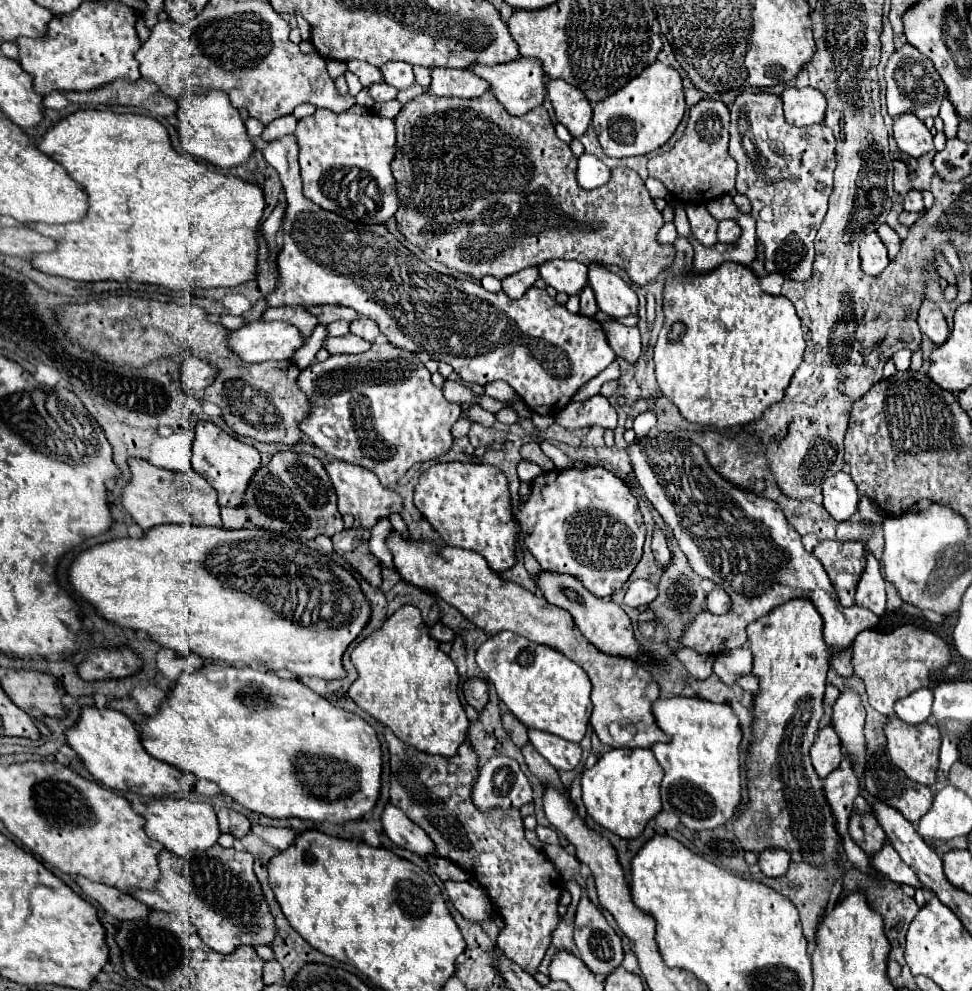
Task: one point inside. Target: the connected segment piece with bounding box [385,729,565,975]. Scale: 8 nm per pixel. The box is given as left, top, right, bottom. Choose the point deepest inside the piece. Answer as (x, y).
(434, 792)

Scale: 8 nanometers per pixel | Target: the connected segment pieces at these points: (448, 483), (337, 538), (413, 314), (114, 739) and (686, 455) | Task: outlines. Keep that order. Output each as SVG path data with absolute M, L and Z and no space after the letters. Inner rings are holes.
M459 461L435 463L421 473L415 485L415 507L441 535L445 545L481 553L497 575L509 571L517 563L515 549L519 545L521 549L529 551L543 569L551 573L573 575L597 597L611 597L617 593L643 555L645 525L637 507L637 499L631 495L631 489L625 481L601 465L591 465L585 469L567 467L545 471L531 481L529 497L519 505L517 513L513 513L507 477L497 467Z
M355 523L351 529L343 529L341 533L333 535L335 551L345 557L371 585L381 585L381 563L369 551L369 537L371 531Z
M285 135L285 137L279 137L271 143L267 143L267 147L263 149L263 155L265 155L265 161L275 167L281 175L281 183L283 183L283 189L285 189L285 197L287 197L287 213L285 213L285 221L283 221L283 247L281 247L281 253L277 257L277 265L279 265L279 277L281 277L281 285L279 289L275 289L271 295L265 297L265 303L267 307L283 307L283 305L303 305L303 307L311 307L311 305L343 305L343 307L351 307L355 309L359 315L363 317L369 317L373 319L381 333L389 339L389 343L393 343L395 347L401 347L405 351L411 351L411 353L429 353L431 359L437 359L437 361L445 361L449 363L455 373L465 381L465 383L479 383L479 385L485 385L485 383L491 383L495 381L497 377L505 383L509 383L515 393L527 403L527 407L531 407L535 413L539 415L557 415L559 409L563 409L571 397L575 395L575 391L579 387L583 387L587 381L591 381L593 377L597 377L603 369L607 369L607 365L611 365L615 361L615 355L613 355L613 349L609 347L609 343L605 341L605 335L601 331L601 323L595 321L595 319L589 319L585 315L573 315L569 313L563 305L559 305L553 297L547 295L545 289L537 289L537 287L531 287L527 289L527 293L521 297L521 299L511 299L507 297L503 291L499 293L489 293L481 287L481 283L475 283L475 281L469 281L469 279L455 279L451 275L441 275L437 271L433 271L429 265L425 265L419 257L415 257L403 243L399 243L389 231L385 225L361 225L361 223L351 223L331 211L325 211L321 209L319 205L315 205L313 201L309 201L303 193L301 193L301 177L299 177L299 163L297 163L297 139L295 135Z
M83 707L81 719L65 735L67 735L67 743L77 751L87 771L109 789L131 791L131 793L153 795L153 797L171 797L179 793L189 793L195 787L197 781L195 775L171 767L151 757L143 749L139 741L141 739L139 731L135 729L133 721L121 711Z
M647 433L645 437L637 437L633 443L629 443L627 453L629 453L637 483L641 485L643 493L653 503L653 507L659 511L663 521L671 527L679 543L679 549L685 553L693 571L701 577L711 579L715 585L725 589L727 595L731 597L731 609L725 615L711 615L703 611L701 615L695 615L689 627L685 627L677 643L667 641L667 645L673 651L679 647L691 647L697 653L715 653L715 651L725 651L733 647L743 647L747 643L745 627L749 623L767 615L771 609L785 603L787 599L799 599L799 597L811 599L815 607L821 611L821 617L825 621L825 627L823 627L825 643L833 649L845 649L853 643L853 639L861 631L877 627L879 617L873 611L863 609L859 605L853 605L847 609L847 607L841 607L841 603L837 603L835 589L821 561L803 547L801 535L787 523L781 507L763 495L757 495L753 491L741 491L741 487L737 489L727 479L721 479L721 475L717 475L709 467L709 461L705 459L705 453L701 451L697 443L689 441L687 437L681 437L679 433L669 433L669 435Z

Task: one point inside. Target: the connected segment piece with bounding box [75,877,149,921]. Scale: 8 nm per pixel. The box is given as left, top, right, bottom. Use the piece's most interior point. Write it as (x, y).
(120, 905)

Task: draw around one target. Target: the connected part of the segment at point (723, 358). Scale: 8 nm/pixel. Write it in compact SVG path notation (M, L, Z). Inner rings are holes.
M721 263L717 269L709 271L709 273L683 273L683 275L675 275L669 277L665 281L665 289L663 289L663 315L665 315L665 323L663 329L659 331L659 339L655 343L655 373L657 373L657 383L663 391L665 397L669 397L681 411L681 415L691 421L691 423L703 423L703 425L715 425L715 427L733 427L733 425L743 425L749 423L753 419L759 419L761 413L771 407L773 403L777 403L783 395L785 389L791 381L793 371L801 365L803 361L803 351L805 351L805 339L803 339L803 331L801 331L801 323L799 317L795 315L795 307L787 297L775 297L775 295L767 295L761 291L759 287L759 277L747 267L747 265L739 265L739 263Z

